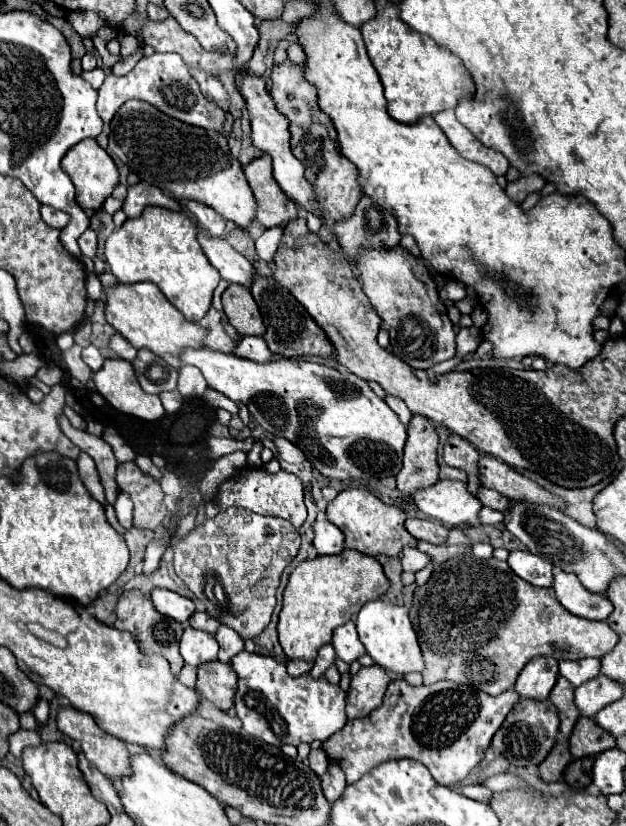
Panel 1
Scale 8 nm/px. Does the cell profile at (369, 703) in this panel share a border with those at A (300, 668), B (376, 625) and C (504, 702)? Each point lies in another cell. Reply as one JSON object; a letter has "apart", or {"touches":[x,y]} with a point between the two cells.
{"A":"apart","B":{"touches":[380,666]},"C":{"touches":[374,709]}}

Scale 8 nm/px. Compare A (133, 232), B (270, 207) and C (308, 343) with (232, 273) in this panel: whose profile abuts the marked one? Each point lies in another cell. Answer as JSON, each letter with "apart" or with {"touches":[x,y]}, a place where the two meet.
{"A":{"touches":[206,256]},"B":"apart","C":{"touches":[252,279]}}

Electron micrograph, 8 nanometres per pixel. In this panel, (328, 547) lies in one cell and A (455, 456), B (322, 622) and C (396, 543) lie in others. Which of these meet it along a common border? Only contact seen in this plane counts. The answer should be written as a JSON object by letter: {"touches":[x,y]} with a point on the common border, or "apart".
{"A":"apart","B":{"touches":[331,554]},"C":{"touches":[338,529]}}

